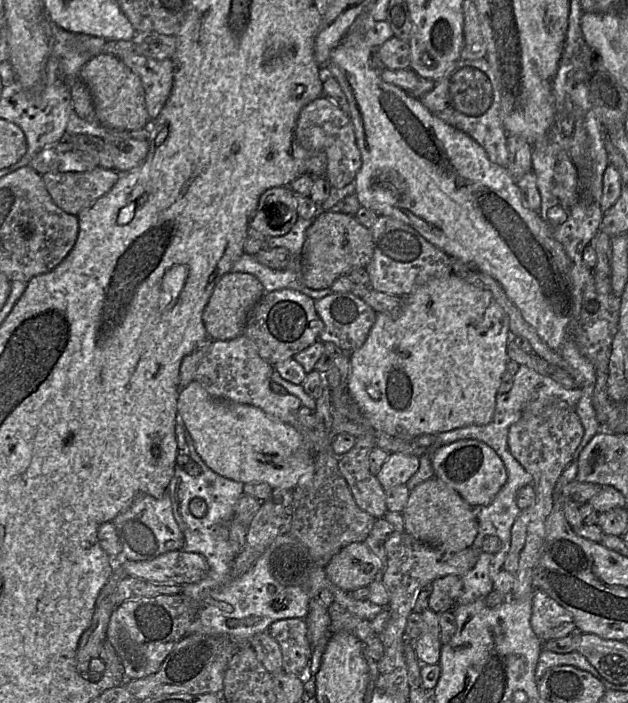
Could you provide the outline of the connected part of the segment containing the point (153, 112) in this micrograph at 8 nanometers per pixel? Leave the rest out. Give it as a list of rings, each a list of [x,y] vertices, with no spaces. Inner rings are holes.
[[[138,53],[119,57],[141,80],[145,103],[151,120],[155,120],[164,107],[173,87],[174,64],[172,59],[155,59]]]

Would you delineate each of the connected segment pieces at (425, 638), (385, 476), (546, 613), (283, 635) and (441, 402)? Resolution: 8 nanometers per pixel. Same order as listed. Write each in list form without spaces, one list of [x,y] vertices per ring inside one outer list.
[[[426,609],[421,614],[425,623],[425,632],[413,642],[417,659],[421,664],[438,664],[441,655],[439,616],[431,609]]]
[[[390,453],[375,477],[385,491],[395,486],[405,485],[419,467],[420,459],[415,455]]]
[[[535,592],[532,600],[530,623],[538,639],[545,642],[548,631],[568,622],[574,622],[574,618],[569,611],[564,609],[545,592]]]
[[[291,618],[277,621],[270,625],[268,633],[279,644],[284,671],[296,676],[305,674],[312,657],[305,619]]]
[[[453,273],[432,278],[409,295],[406,295],[398,308],[390,312],[377,313],[376,321],[366,341],[359,349],[350,354],[349,393],[377,432],[384,432],[402,440],[412,440],[423,434],[436,435],[469,425],[486,425],[493,419],[496,396],[502,376],[507,370],[509,360],[507,348],[510,336],[509,317],[504,308],[496,301],[491,291],[476,287]]]

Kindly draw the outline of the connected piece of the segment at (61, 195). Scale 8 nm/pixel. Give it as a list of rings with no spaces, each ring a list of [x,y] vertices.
[[[95,167],[85,172],[49,172],[42,174],[46,189],[54,203],[66,213],[77,215],[105,195],[118,181],[120,173],[114,169]]]

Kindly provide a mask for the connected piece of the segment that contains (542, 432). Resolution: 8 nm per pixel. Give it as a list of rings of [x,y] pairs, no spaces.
[[[543,395],[529,401],[521,418],[509,429],[508,445],[512,455],[531,474],[535,490],[534,502],[522,510],[511,530],[511,545],[503,569],[514,579],[511,599],[516,600],[533,591],[532,571],[539,558],[545,538],[545,522],[554,504],[554,487],[584,435],[575,408],[554,396]]]

